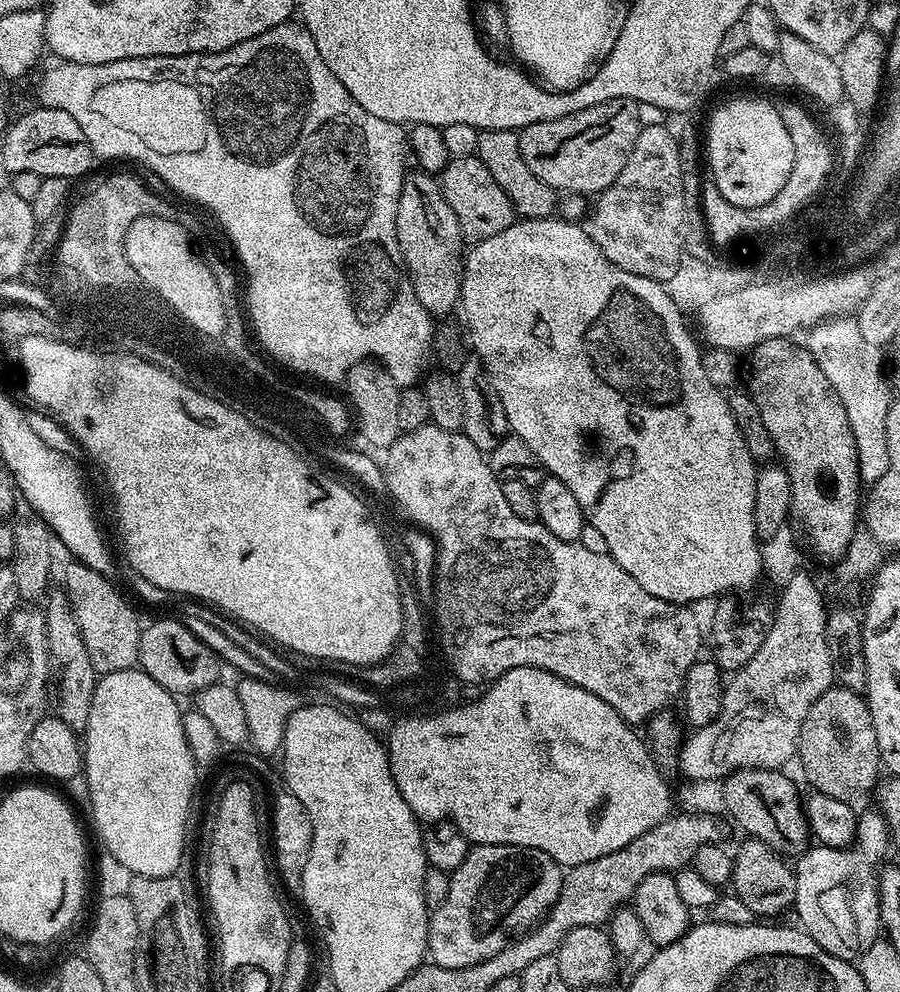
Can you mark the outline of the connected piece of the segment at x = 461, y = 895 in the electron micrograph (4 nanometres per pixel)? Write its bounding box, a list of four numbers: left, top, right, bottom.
[427,844,565,968]

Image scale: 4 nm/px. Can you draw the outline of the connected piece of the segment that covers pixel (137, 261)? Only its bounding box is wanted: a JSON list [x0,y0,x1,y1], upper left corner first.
[124,214,225,335]

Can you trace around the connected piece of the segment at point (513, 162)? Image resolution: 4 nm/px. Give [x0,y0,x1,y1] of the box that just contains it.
[475,128,557,220]

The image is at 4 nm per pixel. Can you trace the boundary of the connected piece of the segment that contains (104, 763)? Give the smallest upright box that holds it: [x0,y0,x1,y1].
[82,666,198,876]

